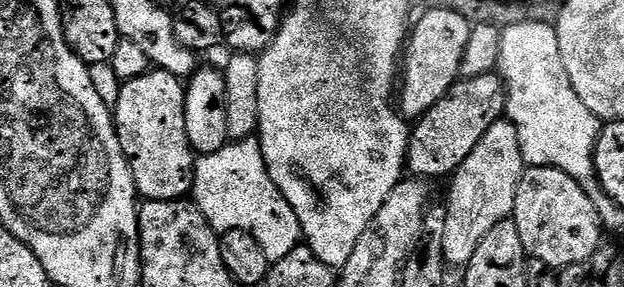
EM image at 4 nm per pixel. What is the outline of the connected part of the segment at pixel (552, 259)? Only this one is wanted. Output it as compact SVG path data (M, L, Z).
M552 166L530 167L523 173L512 220L520 227L527 250L554 271L572 263L589 262L602 245L604 226L592 199L576 179Z

